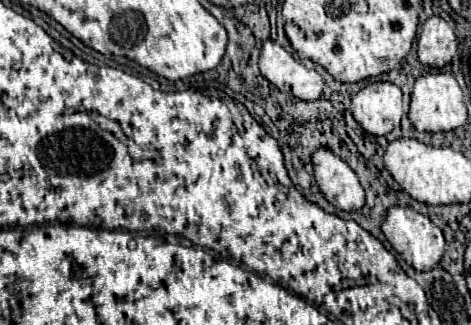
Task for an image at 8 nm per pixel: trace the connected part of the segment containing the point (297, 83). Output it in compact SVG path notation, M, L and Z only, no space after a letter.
M267 39L261 47L259 69L279 91L287 91L303 101L315 101L323 93L323 79L315 69L305 67L279 43Z

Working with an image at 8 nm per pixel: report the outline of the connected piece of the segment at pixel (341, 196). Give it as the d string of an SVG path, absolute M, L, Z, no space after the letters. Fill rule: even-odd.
M317 149L311 163L315 169L315 181L333 207L351 213L365 205L365 193L357 175L331 149Z

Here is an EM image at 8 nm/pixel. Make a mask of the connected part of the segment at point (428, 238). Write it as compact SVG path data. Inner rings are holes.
M389 207L387 215L381 223L381 231L387 237L387 241L393 245L393 249L415 269L415 271L429 271L433 269L441 257L443 257L443 247L445 239L437 237L437 227L421 213L413 211L411 207Z

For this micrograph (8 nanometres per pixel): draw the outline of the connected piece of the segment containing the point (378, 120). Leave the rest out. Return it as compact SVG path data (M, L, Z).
M387 81L369 83L351 99L351 113L367 133L387 135L401 119L401 89Z

